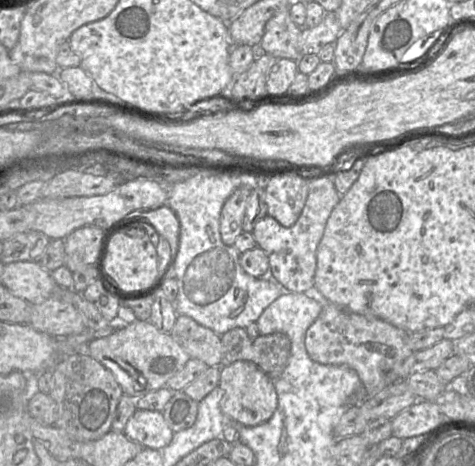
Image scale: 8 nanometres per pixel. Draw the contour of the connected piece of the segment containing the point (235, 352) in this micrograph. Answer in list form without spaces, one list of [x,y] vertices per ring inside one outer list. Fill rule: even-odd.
[[[235,327],[221,335],[223,356],[221,366],[237,360],[256,364],[273,381],[285,369],[291,350],[287,335],[275,332],[251,338],[245,328]]]

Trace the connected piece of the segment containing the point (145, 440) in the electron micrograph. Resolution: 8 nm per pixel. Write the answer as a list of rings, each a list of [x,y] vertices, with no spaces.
[[[137,409],[127,421],[124,434],[145,448],[162,450],[171,442],[174,431],[165,422],[162,411]]]

